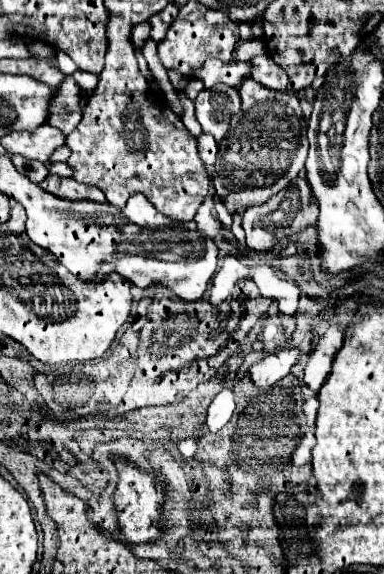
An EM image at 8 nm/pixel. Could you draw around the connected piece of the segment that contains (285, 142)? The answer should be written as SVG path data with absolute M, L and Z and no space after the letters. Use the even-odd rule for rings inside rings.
M246 78L240 84L240 98L242 98L242 112L240 116L232 118L232 128L228 130L228 136L224 136L224 140L218 144L218 160L214 164L214 190L218 196L222 196L226 200L226 206L230 212L236 210L246 210L248 206L260 204L264 202L264 196L258 196L254 200L252 190L258 186L262 190L268 190L272 194L276 194L278 190L286 188L300 172L300 168L304 168L306 162L306 154L308 154L308 140L306 140L306 122L302 122L302 112L300 112L300 102L294 94L288 92L278 92L278 90L270 90L264 88L262 84L258 84L252 78ZM236 186L238 188L248 188L246 200L244 204L240 204L240 194L238 194L238 204L236 204Z

